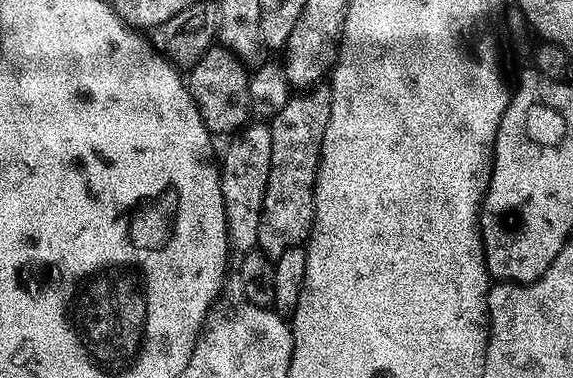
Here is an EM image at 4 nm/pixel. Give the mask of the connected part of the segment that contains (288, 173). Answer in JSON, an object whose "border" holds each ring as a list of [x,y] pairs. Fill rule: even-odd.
{"border":[[[315,86],[302,94],[295,94],[287,105],[270,117],[271,159],[267,166],[267,185],[263,203],[259,206],[259,226],[257,248],[268,258],[285,254],[285,250],[298,248],[311,235],[311,223],[315,220],[315,171],[319,168],[319,143],[323,141],[323,131],[329,120],[331,109],[331,89]]]}

